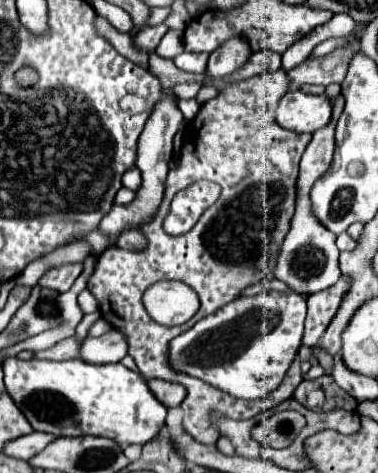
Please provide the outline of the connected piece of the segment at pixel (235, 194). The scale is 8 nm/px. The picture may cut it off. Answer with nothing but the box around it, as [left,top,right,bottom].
[87,70,311,444]

